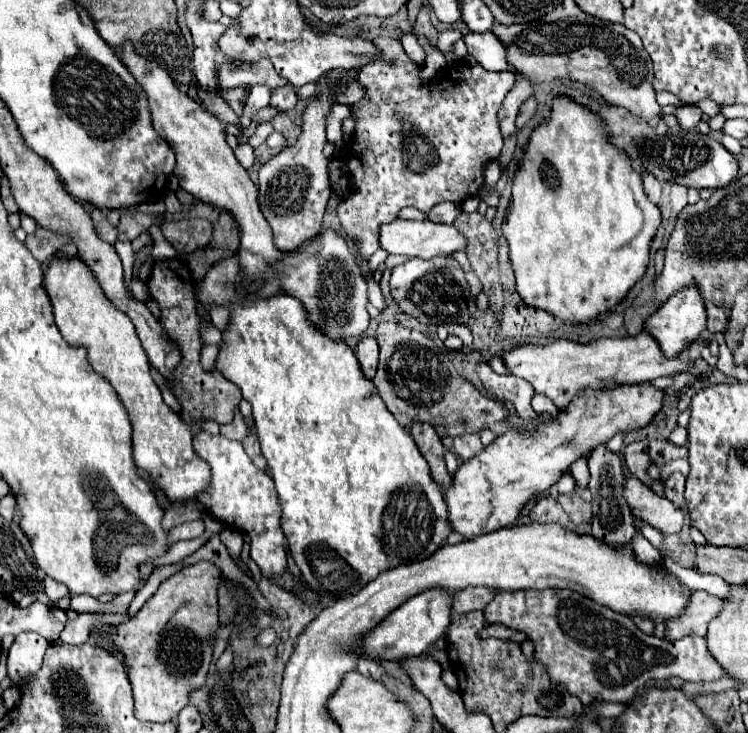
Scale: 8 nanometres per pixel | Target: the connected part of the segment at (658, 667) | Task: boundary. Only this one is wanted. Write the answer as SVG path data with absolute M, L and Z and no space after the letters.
M500 591L486 605L484 613L488 623L504 623L524 631L536 645L534 657L548 667L552 679L564 683L584 705L596 697L628 703L648 679L670 679L676 675L684 681L718 681L726 675L708 651L706 637L688 635L676 643L666 643L642 633L630 617L600 607L576 591Z

